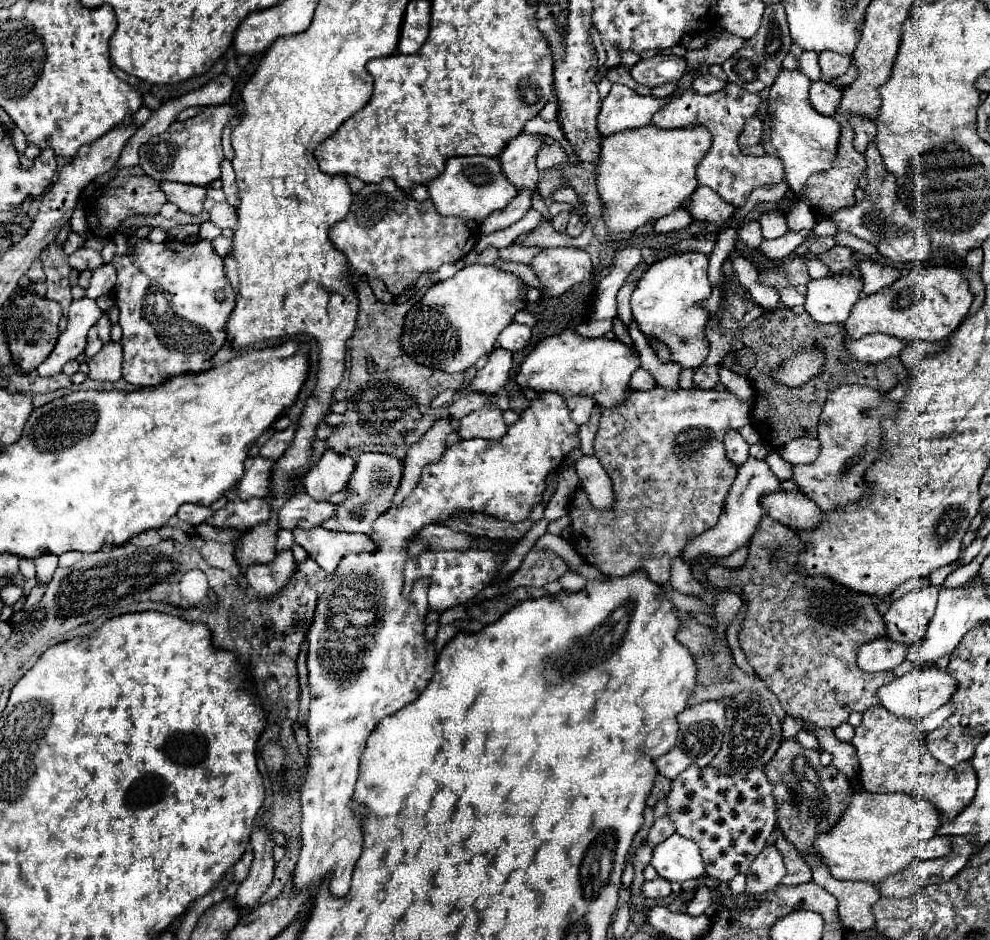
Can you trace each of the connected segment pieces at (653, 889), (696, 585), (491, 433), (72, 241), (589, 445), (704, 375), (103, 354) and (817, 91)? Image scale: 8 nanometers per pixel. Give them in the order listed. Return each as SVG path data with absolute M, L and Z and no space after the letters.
M661 877L653 881L645 881L641 885L641 895L647 899L665 899L671 895L671 883L665 883Z
M679 557L677 561L673 559L669 585L671 585L673 589L677 589L679 593L683 593L683 595L701 595L701 593L705 591L705 589L703 589L703 585L693 577L691 569L683 563L683 559L681 559L681 557Z
M485 405L469 413L459 421L459 435L463 439L483 437L483 439L501 439L507 433L507 423L503 411L497 405Z
M71 232L66 242L64 243L63 250L67 256L70 256L78 248L83 247L86 240L79 236L79 234Z
M595 409L591 413L591 421L581 425L581 431L579 431L579 439L581 439L581 451L585 455L591 455L593 453L593 439L595 439L595 433L597 433L597 427L599 427L599 411Z
M701 365L697 371L695 371L695 377L693 381L697 383L697 387L701 389L713 389L717 383L719 383L719 367L717 365Z
M109 341L103 349L89 359L89 377L95 381L119 381L121 379L121 343Z
M815 81L811 85L811 93L809 93L809 99L811 99L811 105L821 113L821 115L829 115L833 117L839 103L841 103L841 95L843 95L843 89L841 87L835 87L827 81Z

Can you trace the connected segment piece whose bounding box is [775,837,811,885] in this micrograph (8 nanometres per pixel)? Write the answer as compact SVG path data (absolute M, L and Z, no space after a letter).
M779 837L775 841L775 847L781 851L781 855L785 859L785 865L787 865L787 875L783 877L781 885L801 885L801 883L809 883L811 881L811 869L803 861L803 857L797 853L797 849L785 837Z

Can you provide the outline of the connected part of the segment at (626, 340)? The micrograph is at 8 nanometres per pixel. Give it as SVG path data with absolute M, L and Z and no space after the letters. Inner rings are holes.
M615 317L615 337L619 339L621 343L624 343L629 348L634 349L633 341L629 335L629 331L627 329L623 329L623 323L621 323L621 319L619 317Z

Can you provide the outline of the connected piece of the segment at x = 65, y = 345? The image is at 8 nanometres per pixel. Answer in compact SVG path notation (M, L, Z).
M93 299L73 301L69 307L67 329L59 335L53 353L37 367L37 373L41 377L55 377L57 373L61 373L61 367L67 361L77 359L77 355L81 355L85 349L87 331L97 323L99 317L101 309Z

